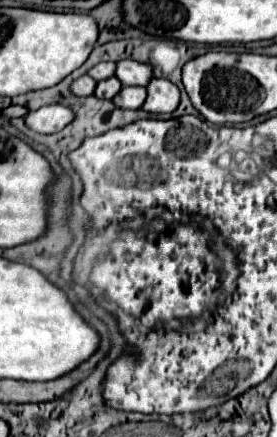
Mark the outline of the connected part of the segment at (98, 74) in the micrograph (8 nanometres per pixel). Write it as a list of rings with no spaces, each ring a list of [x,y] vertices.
[[[99,62],[97,66],[93,66],[93,68],[89,70],[89,76],[97,78],[97,82],[99,82],[99,80],[107,80],[109,76],[115,74],[115,68],[117,68],[115,62]]]

